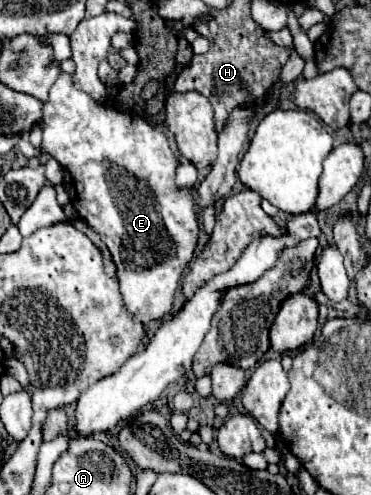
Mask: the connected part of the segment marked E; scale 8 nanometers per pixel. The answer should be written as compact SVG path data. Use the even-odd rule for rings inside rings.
M61 72L49 90L49 100L43 106L41 150L63 166L63 186L71 198L73 208L107 244L117 266L123 302L135 322L149 324L171 314L175 292L181 288L183 272L195 258L199 214L195 206L195 190L179 188L175 184L179 160L169 144L167 134L139 114L119 110L107 100L95 102L87 92L73 84L71 74Z

